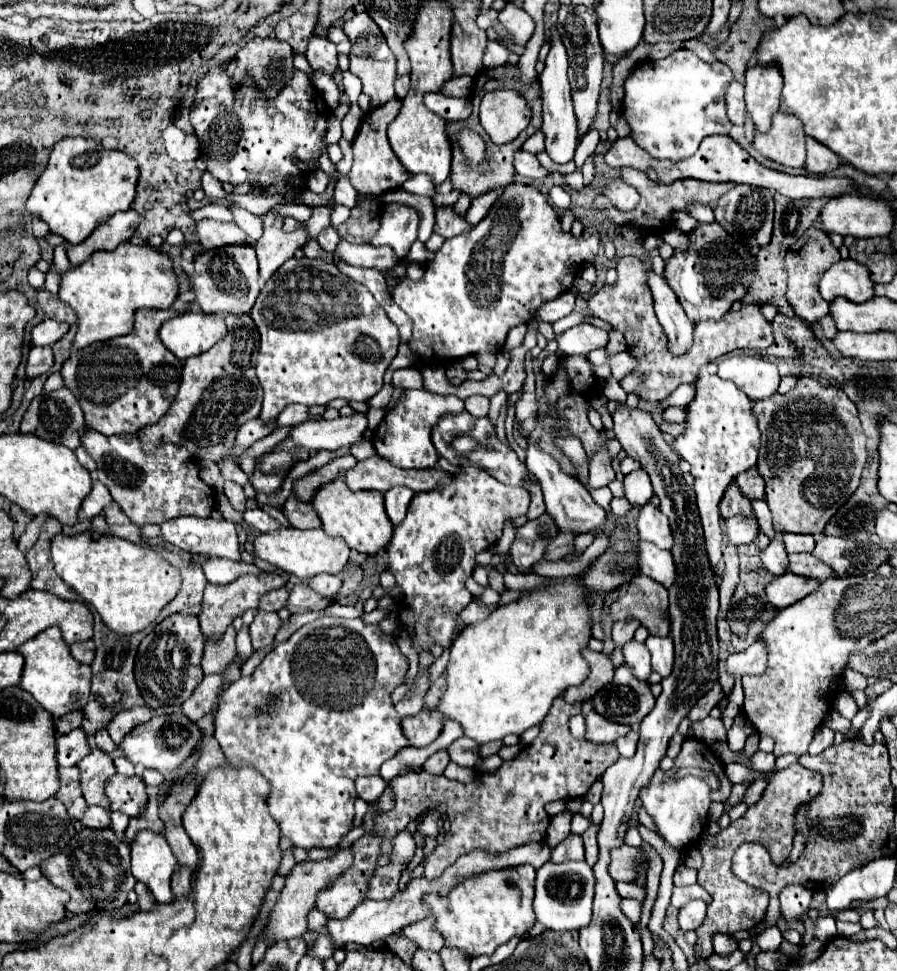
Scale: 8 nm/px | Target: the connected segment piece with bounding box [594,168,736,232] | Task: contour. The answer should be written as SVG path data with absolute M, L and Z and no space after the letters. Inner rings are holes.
M620 168L620 178L626 184L630 184L630 186L634 186L638 190L640 204L634 210L630 210L630 212L620 212L612 202L608 202L608 198L596 196L594 198L594 208L598 208L610 222L616 222L616 224L622 224L622 226L642 228L642 230L648 230L648 232L654 232L658 228L668 228L670 226L670 212L672 210L686 210L688 208L688 202L692 202L692 200L706 202L706 204L710 204L714 208L716 206L716 200L724 192L728 192L730 188L736 186L732 182L704 182L704 180L694 180L694 178L676 180L676 182L664 186L664 184L656 184L642 170L636 170L636 168Z

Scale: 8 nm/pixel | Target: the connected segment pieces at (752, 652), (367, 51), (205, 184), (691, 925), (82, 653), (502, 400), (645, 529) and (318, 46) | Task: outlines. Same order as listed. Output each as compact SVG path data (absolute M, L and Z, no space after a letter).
M754 642L744 652L736 652L726 660L726 672L734 678L744 674L764 674L766 670L766 650L764 644Z
M358 12L352 18L344 20L342 30L352 42L352 52L350 52L350 70L362 80L364 92L370 94L372 98L372 108L386 104L394 100L394 78L396 78L396 58L392 56L380 28L372 22L372 18L366 12Z
M208 171L202 174L202 190L206 192L206 196L212 196L212 198L226 198L226 192L222 190L222 184L216 182L214 176Z
M690 900L678 912L678 922L682 930L696 930L706 916L706 902L704 900Z
M88 640L88 642L74 642L70 646L70 654L72 654L72 658L76 658L82 664L90 664L92 658L94 658L94 642L92 640Z
M500 391L492 398L490 398L490 408L488 412L488 417L490 418L493 425L496 425L500 409L507 402L507 400L508 394L506 394L504 391Z
M652 504L642 506L636 518L636 530L642 540L654 542L658 548L672 548L672 532L668 518Z
M312 34L312 40L308 40L308 50L306 50L308 62L314 70L322 68L326 74L334 74L338 62L336 62L336 46L324 36L324 34Z

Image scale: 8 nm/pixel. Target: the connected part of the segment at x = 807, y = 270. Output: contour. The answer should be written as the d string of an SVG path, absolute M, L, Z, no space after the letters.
M808 228L808 232L804 232L804 236L800 236L800 240L796 240L796 244L792 244L792 248L786 252L786 258L784 258L786 270L788 270L786 298L798 318L802 318L806 322L816 322L818 318L826 316L828 302L818 294L818 280L830 264L834 264L840 259L840 253L837 248L832 246L828 234L824 234L818 228Z

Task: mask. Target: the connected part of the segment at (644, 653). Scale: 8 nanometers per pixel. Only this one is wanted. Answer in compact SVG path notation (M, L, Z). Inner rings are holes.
M636 640L628 642L624 648L624 658L626 658L626 666L632 670L632 674L642 680L642 682L648 682L648 676L652 672L650 668L650 652L644 644L638 644Z

